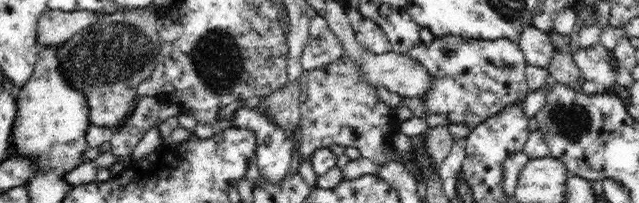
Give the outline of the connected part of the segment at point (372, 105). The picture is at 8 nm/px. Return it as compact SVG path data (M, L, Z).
M348 55L326 68L304 71L300 76L300 89L302 136L298 148L304 158L310 161L312 154L321 148L354 147L360 157L347 162L341 172L345 181L376 174L384 166L402 159L400 150L386 148L386 136L395 129L394 111L379 98L372 85L364 82L356 63Z

